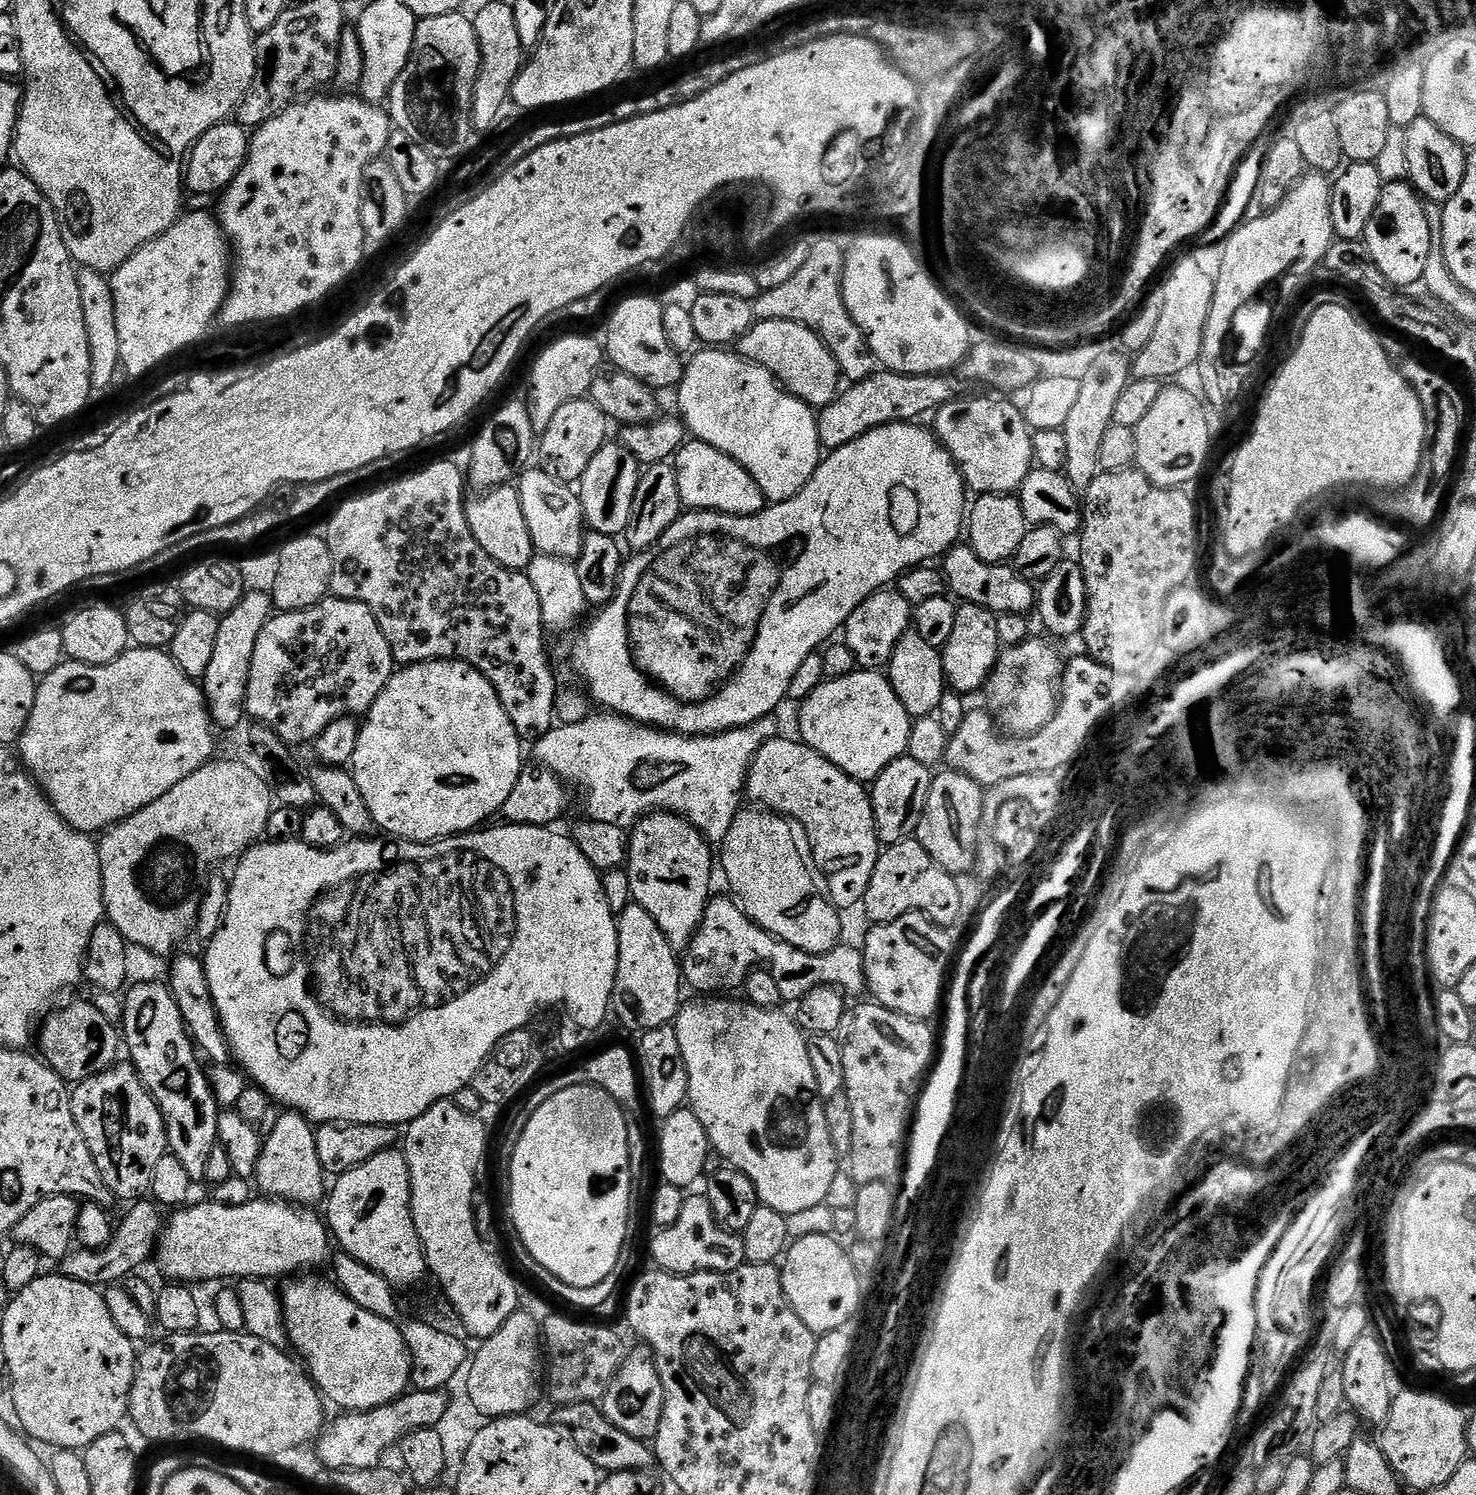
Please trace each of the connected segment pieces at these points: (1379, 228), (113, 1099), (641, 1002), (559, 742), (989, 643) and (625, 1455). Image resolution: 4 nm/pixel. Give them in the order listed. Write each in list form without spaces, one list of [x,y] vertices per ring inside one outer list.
[[[1411,183],[1385,184],[1382,198],[1378,198],[1378,206],[1374,206],[1374,218],[1370,218],[1370,226],[1364,231],[1363,244],[1368,248],[1369,258],[1376,263],[1385,281],[1400,290],[1408,290],[1411,284],[1419,285],[1423,281],[1426,258],[1430,258],[1430,250],[1434,247],[1428,235],[1424,206],[1425,201]]]
[[[117,1062],[102,1074],[94,1078],[86,1078],[71,1089],[74,1122],[78,1122],[78,1130],[82,1130],[82,1138],[86,1138],[86,1146],[90,1146],[90,1154],[94,1154],[94,1162],[98,1166],[98,1174],[106,1182],[106,1186],[121,1201],[135,1202],[147,1197],[152,1191],[154,1170],[159,1160],[169,1155],[168,1135],[160,1108],[148,1092],[148,1087],[140,1080],[136,1069],[128,1062]]]
[[[635,902],[626,906],[616,918],[618,930],[618,974],[614,982],[612,1008],[633,1034],[649,1032],[663,1024],[672,1024],[682,1007],[682,964],[678,953],[658,930],[658,922]]]
[[[607,710],[597,713],[597,716],[589,714],[584,721],[574,722],[573,725],[557,723],[534,744],[536,756],[540,759],[537,761],[543,767],[549,768],[569,785],[577,784],[584,791],[587,819],[631,829],[644,817],[663,810],[689,820],[713,846],[724,843],[726,834],[730,834],[730,826],[734,826],[734,818],[742,810],[740,799],[743,801],[746,796],[752,759],[767,740],[775,740],[778,736],[772,716],[741,728],[731,728],[729,732],[716,732],[713,736],[681,736],[679,732],[665,732],[663,728],[639,724],[636,720],[627,720]]]
[[[961,603],[956,609],[954,631],[950,633],[950,642],[942,650],[942,666],[944,679],[951,691],[961,694],[976,692],[985,687],[996,660],[1000,657],[1002,645],[998,638],[997,613],[986,610],[977,604]]]
[[[566,1404],[557,1407],[555,1411],[555,1427],[567,1430],[578,1450],[582,1450],[582,1454],[586,1454],[586,1458],[590,1458],[590,1462],[594,1462],[601,1473],[643,1472],[653,1467],[653,1449],[645,1441],[626,1434],[626,1430],[618,1430],[618,1426],[606,1418],[603,1407],[595,1404]]]

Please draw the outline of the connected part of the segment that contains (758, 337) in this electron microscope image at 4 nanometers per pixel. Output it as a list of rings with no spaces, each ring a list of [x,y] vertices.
[[[757,320],[752,329],[738,341],[738,351],[750,362],[770,370],[782,388],[814,410],[834,402],[841,391],[842,377],[834,354],[830,354],[830,350],[822,342],[822,338],[814,334],[814,330],[798,322]]]

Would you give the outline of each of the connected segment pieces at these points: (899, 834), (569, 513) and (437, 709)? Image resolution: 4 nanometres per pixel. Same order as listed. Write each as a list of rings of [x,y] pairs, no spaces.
[[[905,754],[890,762],[890,766],[886,766],[886,770],[882,770],[882,774],[871,781],[874,822],[881,845],[897,844],[915,837],[916,827],[920,824],[926,806],[926,798],[930,794],[933,775],[933,769],[922,766],[922,762],[914,762],[914,758]]]
[[[536,467],[525,471],[518,480],[522,514],[526,518],[526,526],[530,526],[530,538],[537,553],[575,562],[582,554],[586,531],[577,489],[554,478],[543,467]]]
[[[427,660],[421,664],[409,664],[392,673],[390,682],[386,682],[382,694],[378,694],[374,706],[363,717],[358,734],[358,750],[354,750],[350,771],[354,782],[358,782],[358,790],[362,790],[362,798],[366,798],[366,806],[370,806],[370,814],[381,833],[415,844],[431,844],[433,840],[443,840],[446,836],[459,836],[479,829],[488,822],[483,820],[499,813],[506,798],[510,798],[510,790],[514,790],[526,764],[524,752],[520,747],[522,741],[514,722],[510,722],[510,714],[506,714],[492,683],[478,669],[461,660]]]

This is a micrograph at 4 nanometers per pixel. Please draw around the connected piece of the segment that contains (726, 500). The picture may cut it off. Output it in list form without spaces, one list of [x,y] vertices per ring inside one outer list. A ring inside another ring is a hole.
[[[695,438],[689,439],[674,457],[678,494],[683,507],[698,512],[721,512],[731,516],[753,516],[766,507],[758,482],[734,458]]]

